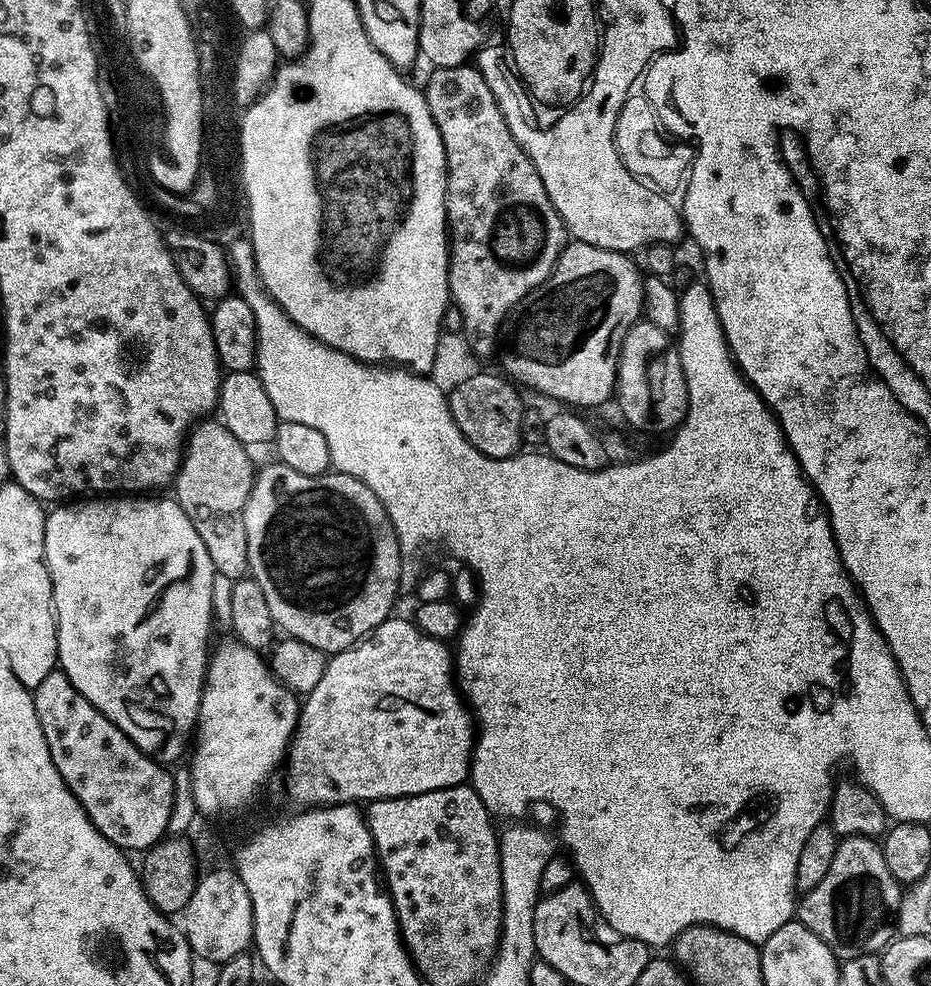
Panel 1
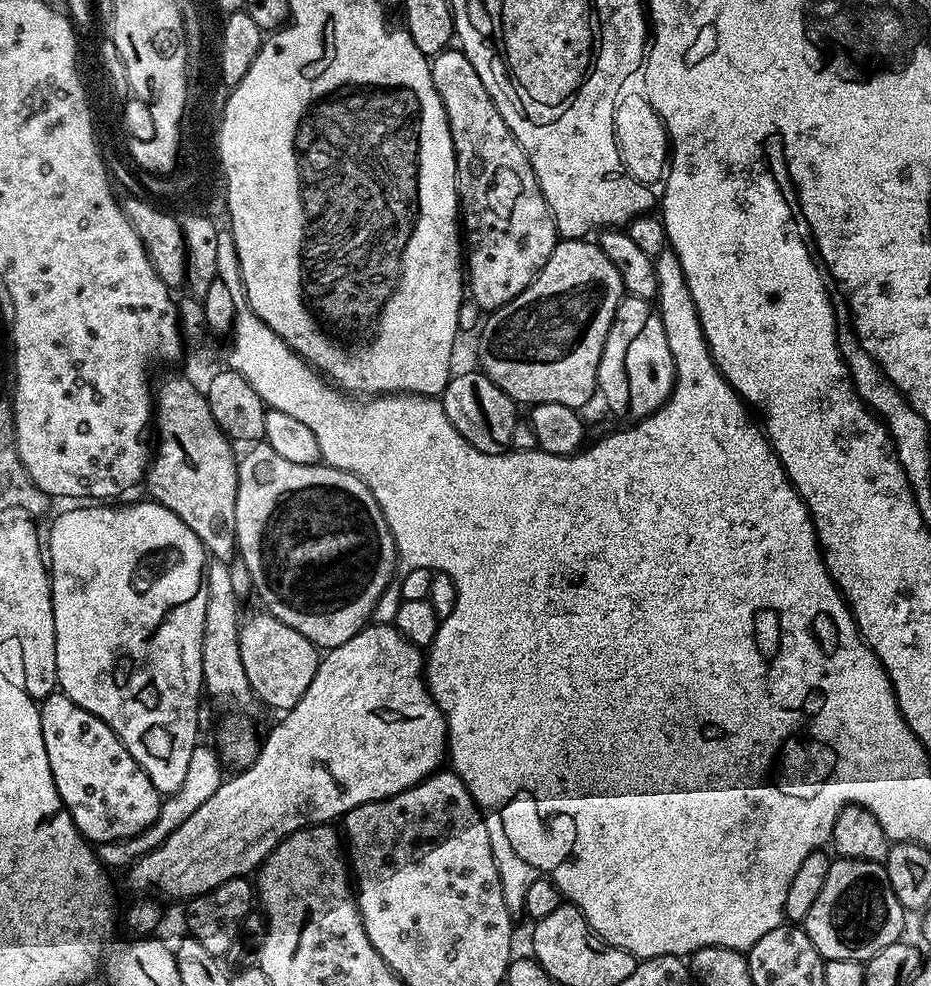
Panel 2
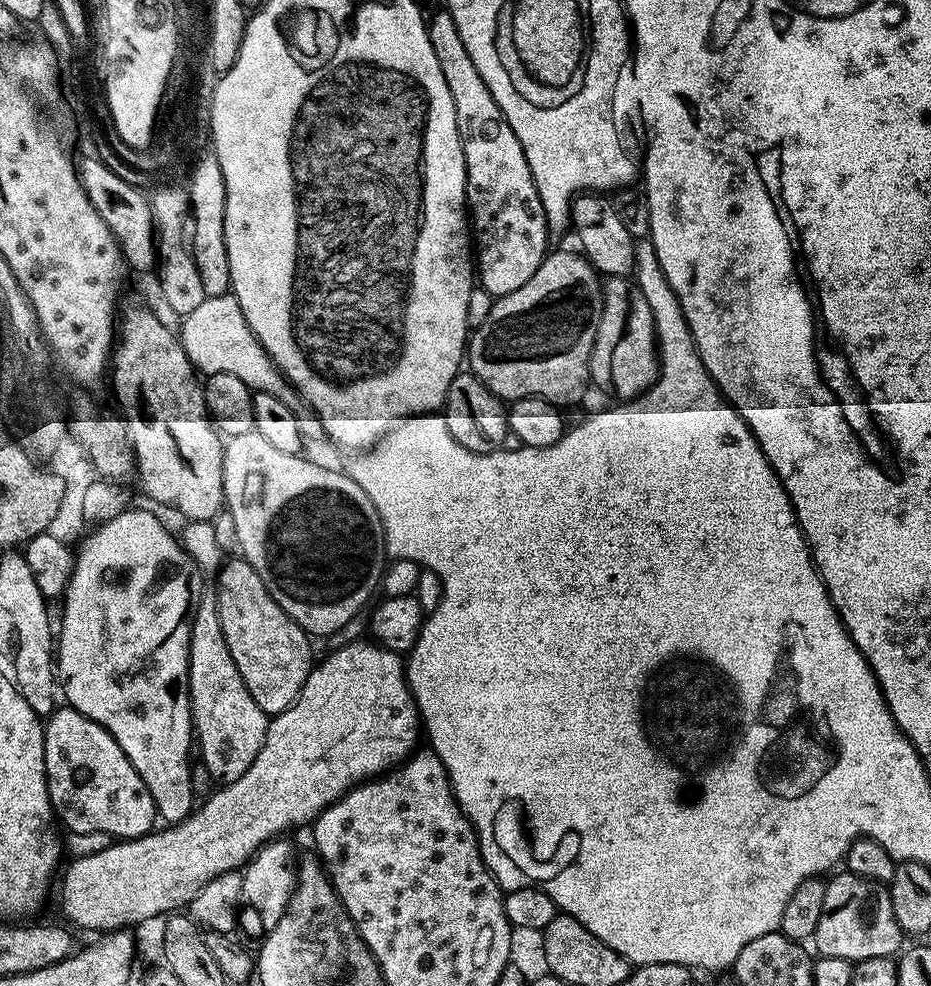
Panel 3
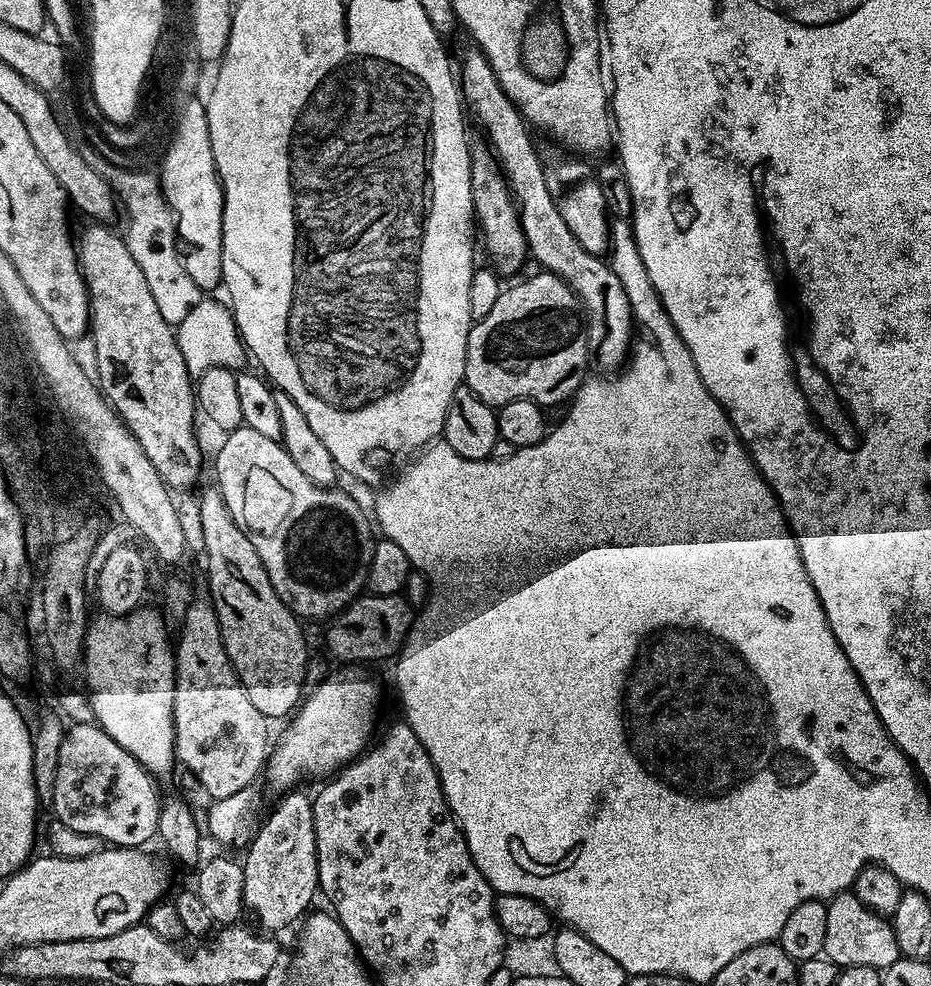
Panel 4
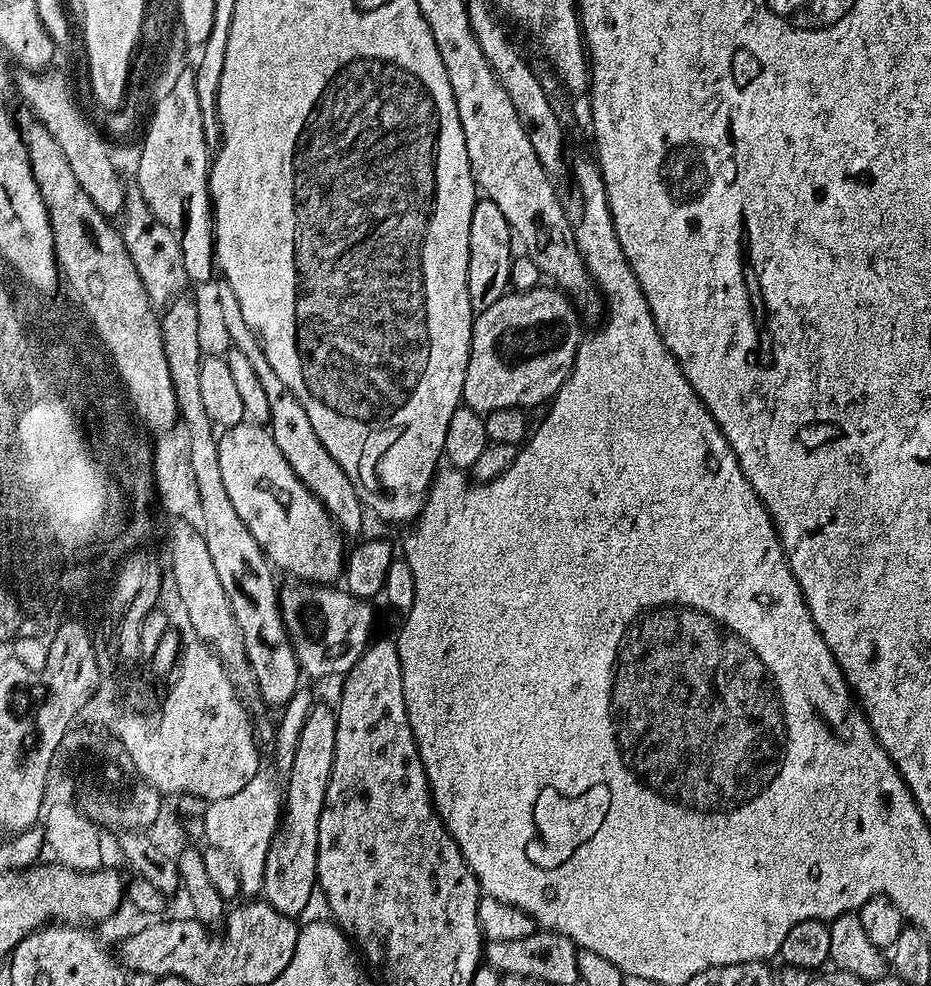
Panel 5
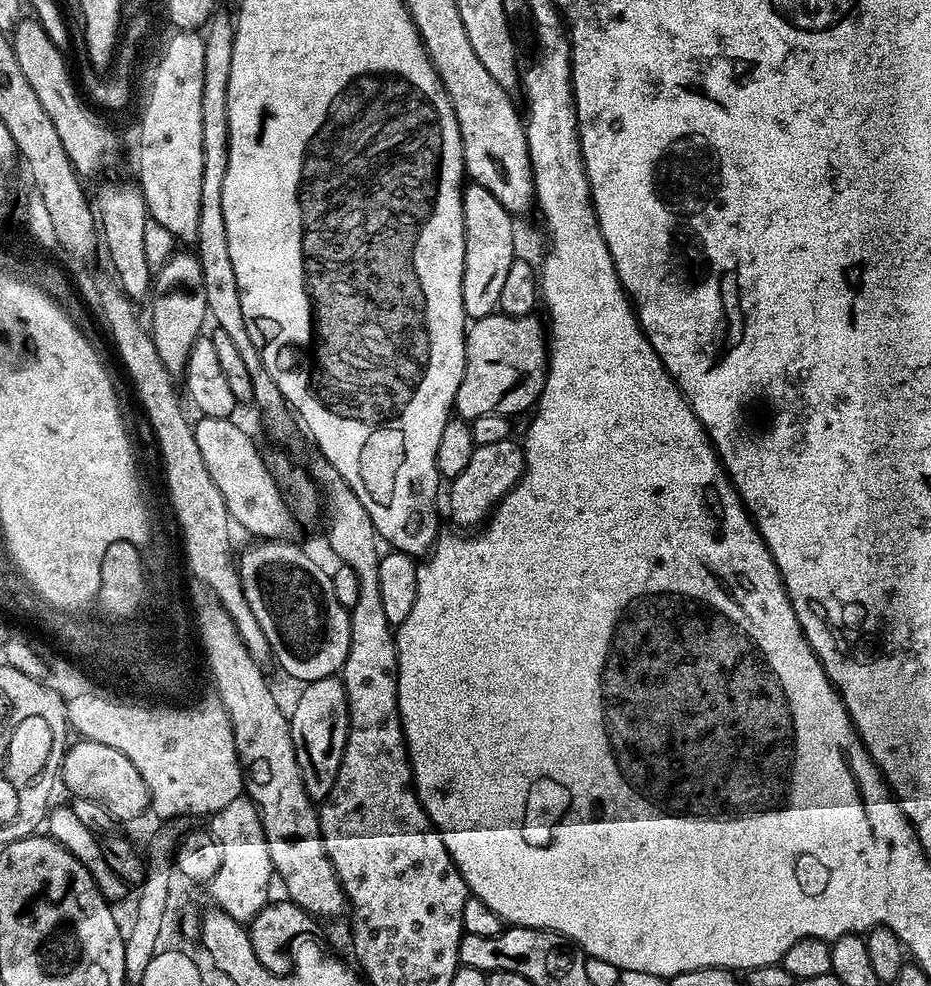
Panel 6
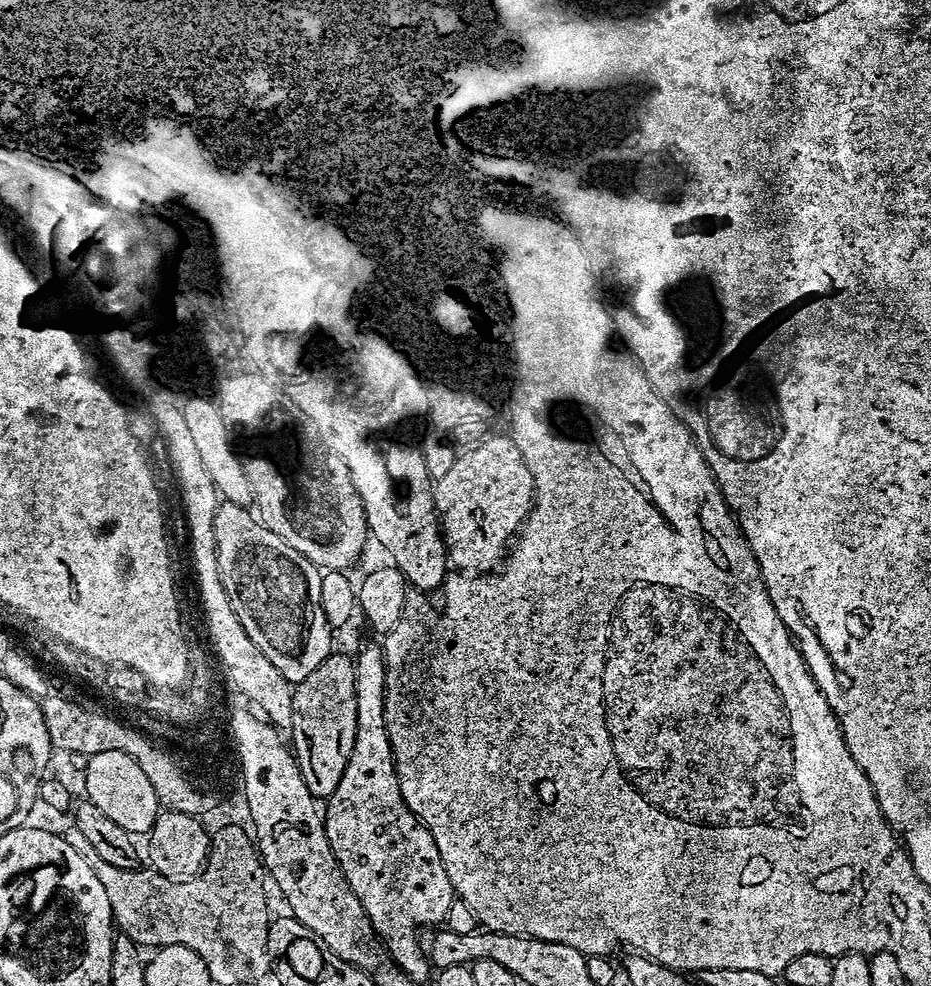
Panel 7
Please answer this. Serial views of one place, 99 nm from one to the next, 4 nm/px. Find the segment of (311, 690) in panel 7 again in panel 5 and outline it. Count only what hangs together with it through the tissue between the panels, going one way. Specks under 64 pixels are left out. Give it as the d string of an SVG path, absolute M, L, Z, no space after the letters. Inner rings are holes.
M313 705L299 738L293 764L287 773L284 801L279 828L267 852L261 893L269 904L287 916L299 917L316 892L318 822L325 805L326 786L332 773L334 742L336 741L335 713Z

